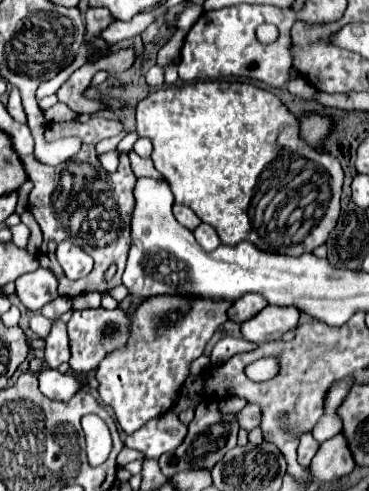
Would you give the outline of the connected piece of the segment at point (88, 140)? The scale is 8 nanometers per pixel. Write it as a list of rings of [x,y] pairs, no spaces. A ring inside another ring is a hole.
[[[90,117],[86,123],[78,123],[78,121],[50,123],[46,127],[46,141],[76,135],[82,139],[82,151],[74,159],[64,161],[56,167],[38,163],[34,159],[34,155],[22,159],[26,173],[28,173],[30,181],[34,183],[28,209],[44,233],[44,243],[48,247],[48,257],[50,257],[48,269],[58,279],[60,295],[76,297],[86,291],[98,291],[98,293],[106,295],[110,289],[120,285],[120,277],[126,267],[126,257],[128,257],[128,247],[130,247],[130,215],[134,209],[132,189],[136,183],[136,175],[130,169],[128,157],[120,159],[120,167],[116,173],[104,171],[104,167],[100,165],[96,151],[94,151],[94,145],[98,141],[102,141],[106,137],[114,137],[120,131],[122,131],[122,123],[118,119],[104,119],[104,117]],[[62,241],[72,241],[76,247],[80,247],[94,259],[94,269],[90,275],[82,277],[80,281],[70,281],[64,275],[64,271],[56,259],[56,247]],[[112,263],[116,263],[116,267],[118,267],[116,277],[112,281],[104,283],[102,273]]]

